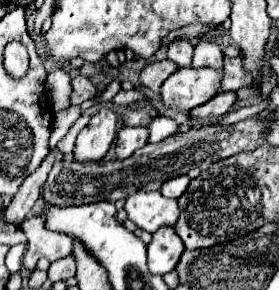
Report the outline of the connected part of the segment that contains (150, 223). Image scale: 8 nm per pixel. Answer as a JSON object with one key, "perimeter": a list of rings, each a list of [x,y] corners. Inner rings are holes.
{"perimeter":[[[139,191],[125,199],[125,211],[129,219],[149,233],[155,233],[163,225],[175,225],[179,207],[175,199],[163,197],[159,191]]]}

